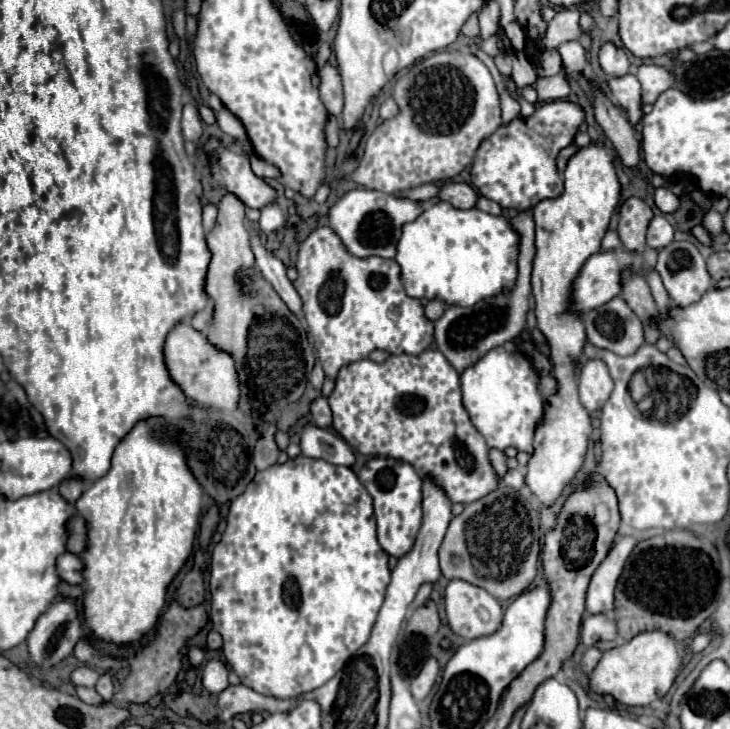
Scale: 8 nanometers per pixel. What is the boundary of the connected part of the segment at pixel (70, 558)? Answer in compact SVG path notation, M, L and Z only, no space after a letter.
M63 552L57 558L57 576L61 580L65 580L69 584L81 584L83 582L81 570L83 570L83 562L81 562L79 556L69 554L69 552Z

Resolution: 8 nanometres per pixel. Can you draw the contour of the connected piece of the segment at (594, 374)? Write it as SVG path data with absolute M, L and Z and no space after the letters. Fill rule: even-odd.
M587 360L579 378L579 402L587 412L597 412L607 402L613 390L613 380L609 378L607 366L601 360Z

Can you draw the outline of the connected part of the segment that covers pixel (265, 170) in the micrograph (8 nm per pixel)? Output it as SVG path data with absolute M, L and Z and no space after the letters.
M256 155L251 156L250 163L253 172L261 178L277 178L279 176L279 170L277 168Z

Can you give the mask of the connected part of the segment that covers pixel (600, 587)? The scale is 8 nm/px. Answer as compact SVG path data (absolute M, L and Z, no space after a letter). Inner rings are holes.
M629 536L619 538L613 544L607 558L595 570L595 574L591 578L591 584L589 584L589 590L587 590L585 610L589 614L609 614L609 612L613 612L615 584L617 584L617 578L623 570L625 558L631 554L635 544L637 544L635 538L629 538Z

